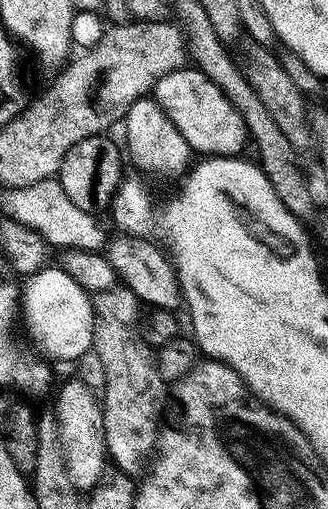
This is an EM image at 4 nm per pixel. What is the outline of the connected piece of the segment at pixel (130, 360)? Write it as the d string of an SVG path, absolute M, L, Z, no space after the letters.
M115 285L108 290L91 294L94 315L93 354L98 354L98 363L102 366L102 379L106 388L100 391L102 420L104 421L104 441L106 453L117 465L117 470L131 477L142 477L147 474L152 463L152 456L160 443L162 410L168 403L168 384L160 377L155 352L144 341L138 328L138 318L142 312L142 304L130 289Z

